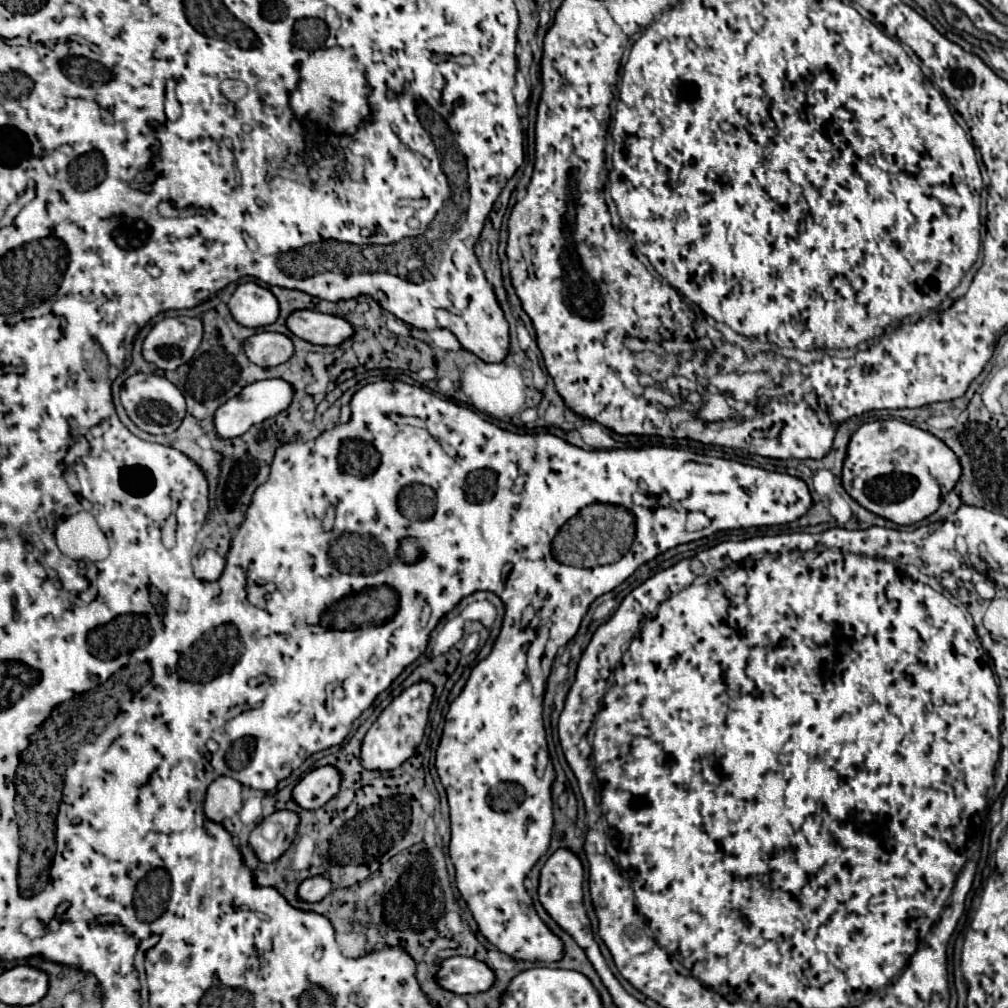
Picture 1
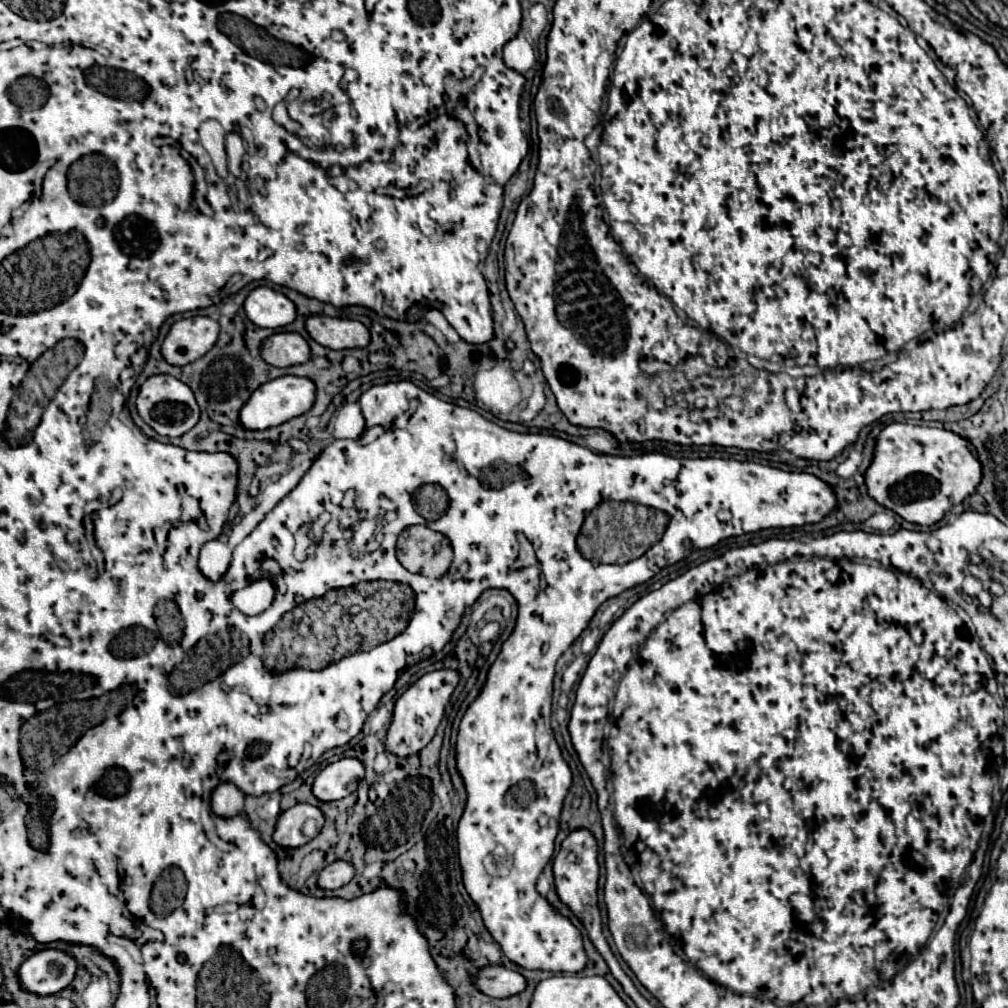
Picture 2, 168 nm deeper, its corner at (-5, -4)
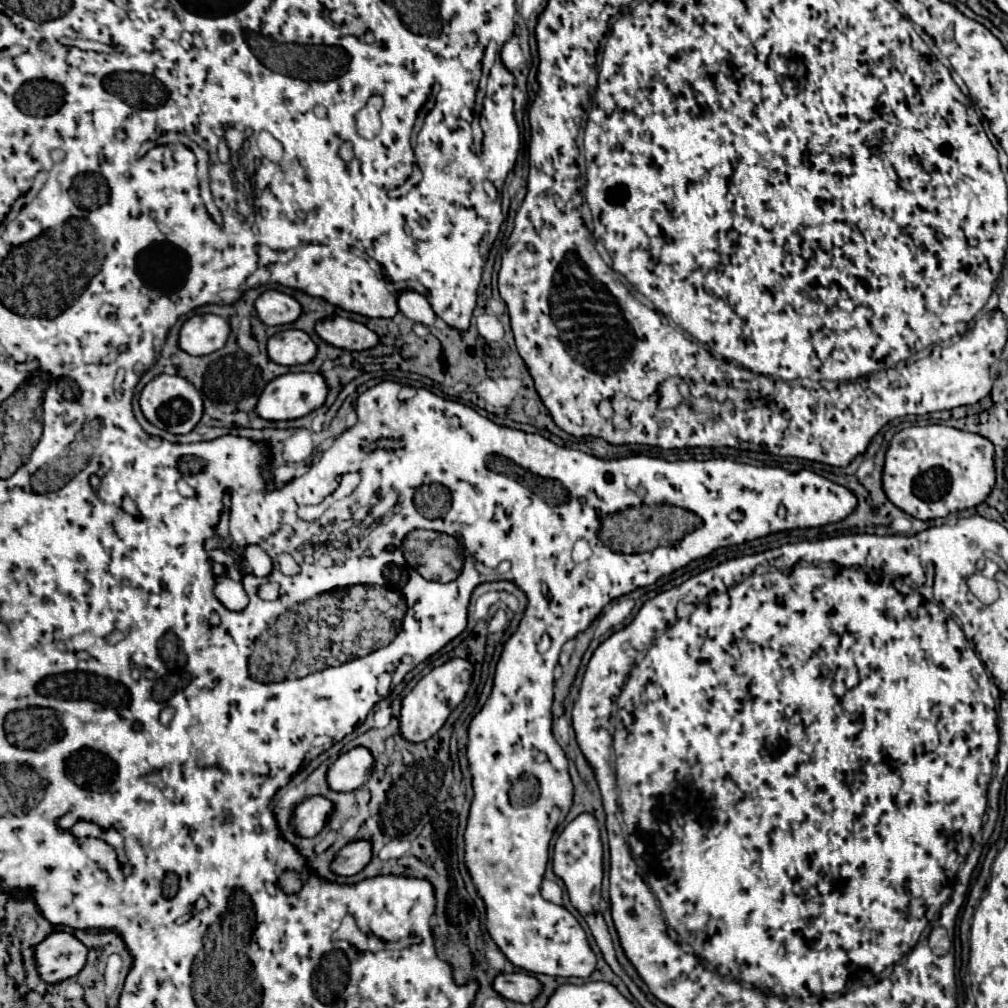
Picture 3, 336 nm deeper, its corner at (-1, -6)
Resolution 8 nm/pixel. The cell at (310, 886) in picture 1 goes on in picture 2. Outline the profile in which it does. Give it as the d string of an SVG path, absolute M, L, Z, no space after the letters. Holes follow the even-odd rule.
M336 861L320 871L318 877L318 887L320 889L340 889L342 885L350 883L354 877L354 867L346 861Z

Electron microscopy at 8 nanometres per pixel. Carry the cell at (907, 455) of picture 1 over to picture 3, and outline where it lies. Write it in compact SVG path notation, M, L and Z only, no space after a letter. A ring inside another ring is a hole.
M946 425L908 427L894 435L886 453L884 491L908 515L928 521L976 507L994 489L994 445L982 435Z

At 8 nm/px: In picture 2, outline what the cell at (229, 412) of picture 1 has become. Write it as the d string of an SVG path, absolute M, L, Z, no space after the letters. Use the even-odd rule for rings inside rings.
M284 375L278 377L274 381L268 381L266 385L260 385L250 399L246 401L246 405L240 409L240 425L248 431L256 431L256 429L268 429L274 425L280 425L284 421L290 421L302 413L306 413L316 397L316 387L310 379L306 377L294 377L294 375Z

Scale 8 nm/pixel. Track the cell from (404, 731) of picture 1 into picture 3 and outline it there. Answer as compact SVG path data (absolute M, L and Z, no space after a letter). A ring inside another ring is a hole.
M450 659L440 667L434 667L426 677L422 677L416 687L404 697L400 713L400 731L408 741L426 741L446 723L450 713L464 701L472 683L472 663L468 659Z

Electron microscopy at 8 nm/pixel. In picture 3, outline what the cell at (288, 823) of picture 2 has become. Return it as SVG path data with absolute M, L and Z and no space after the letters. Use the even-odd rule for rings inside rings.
M322 795L308 797L294 811L296 833L302 837L318 835L326 827L328 819L332 815L332 809L334 809L334 803L330 799L326 799Z

